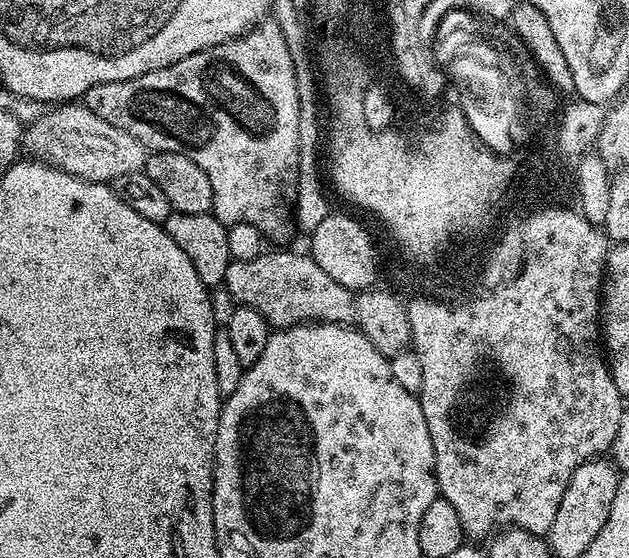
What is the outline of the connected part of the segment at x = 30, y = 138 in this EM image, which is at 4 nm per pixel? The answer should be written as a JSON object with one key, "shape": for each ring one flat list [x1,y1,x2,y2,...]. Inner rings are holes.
{"shape":[[69,101,53,106,22,131,22,147,33,160,47,163,91,183,111,184,126,173,144,170,146,148,138,137,130,137,126,129,117,129,110,121,102,121,98,113,90,113,83,102]]}

